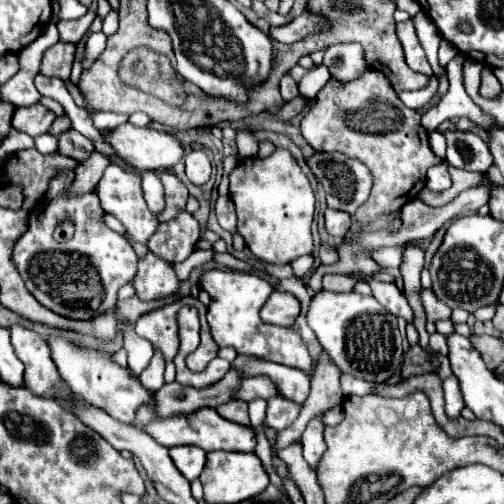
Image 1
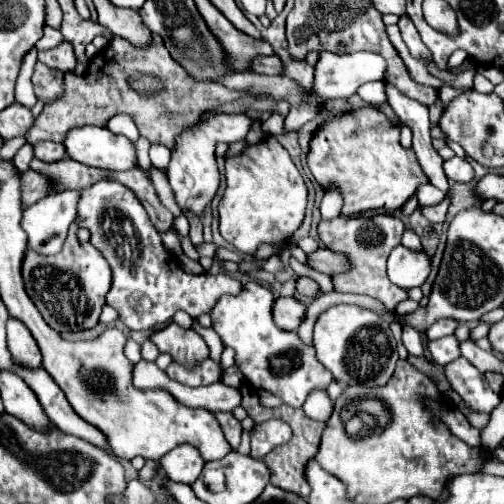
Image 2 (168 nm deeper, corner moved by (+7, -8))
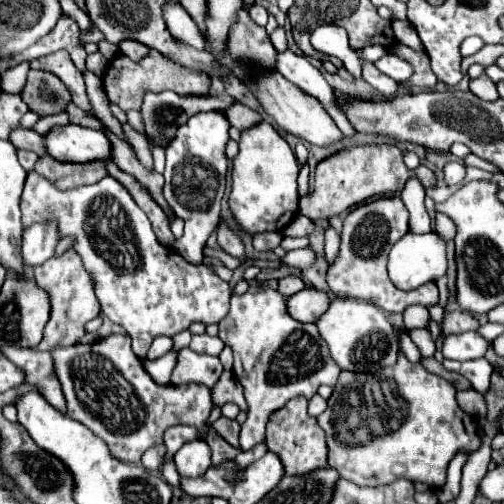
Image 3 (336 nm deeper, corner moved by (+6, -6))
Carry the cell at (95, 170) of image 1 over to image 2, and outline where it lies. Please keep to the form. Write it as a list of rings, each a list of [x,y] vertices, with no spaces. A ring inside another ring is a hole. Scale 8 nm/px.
[[[63,190],[23,210],[21,228],[27,234],[29,248],[43,256],[51,256],[61,250],[69,224],[77,214],[79,196],[81,192],[77,190]]]

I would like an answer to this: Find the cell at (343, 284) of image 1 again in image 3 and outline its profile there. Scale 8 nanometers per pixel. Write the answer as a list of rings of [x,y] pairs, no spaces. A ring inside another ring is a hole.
[[[286,276],[286,278],[278,280],[278,292],[280,292],[284,298],[288,298],[288,296],[300,292],[300,290],[304,290],[304,282],[302,282],[302,278],[298,278],[298,276]]]

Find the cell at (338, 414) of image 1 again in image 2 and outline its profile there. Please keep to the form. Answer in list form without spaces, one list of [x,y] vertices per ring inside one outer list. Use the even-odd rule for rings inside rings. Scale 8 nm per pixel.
[[[243,384],[243,386],[239,388],[239,392],[241,392],[241,396],[243,396],[241,406],[247,410],[249,418],[253,418],[255,422],[265,422],[265,420],[277,418],[277,420],[285,420],[285,422],[291,426],[293,436],[291,436],[289,444],[271,450],[263,460],[265,460],[265,464],[271,468],[271,482],[273,482],[275,486],[279,486],[279,488],[283,488],[283,490],[287,490],[287,492],[295,492],[295,494],[299,494],[299,496],[309,496],[309,484],[307,484],[307,480],[305,480],[305,464],[307,464],[309,458],[315,458],[315,454],[317,454],[317,448],[319,448],[319,440],[321,440],[321,432],[323,432],[323,428],[325,428],[325,422],[309,420],[301,408],[299,408],[299,412],[297,412],[297,408],[291,408],[291,406],[263,408],[263,406],[259,406],[259,398],[257,398],[257,394],[251,390],[249,384]]]

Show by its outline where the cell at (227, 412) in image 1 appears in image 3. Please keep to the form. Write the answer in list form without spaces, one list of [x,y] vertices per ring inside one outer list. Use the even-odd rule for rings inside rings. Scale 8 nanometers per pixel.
[[[220,416],[220,418],[212,424],[212,428],[214,428],[214,430],[216,430],[228,444],[232,444],[232,446],[238,448],[240,424],[238,424],[236,420],[230,420],[230,418],[226,418],[226,416]]]

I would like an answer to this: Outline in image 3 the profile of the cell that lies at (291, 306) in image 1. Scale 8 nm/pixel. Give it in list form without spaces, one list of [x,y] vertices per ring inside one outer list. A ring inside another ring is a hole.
[[[304,288],[286,300],[288,314],[298,322],[316,322],[328,310],[328,304],[328,296],[314,288]]]

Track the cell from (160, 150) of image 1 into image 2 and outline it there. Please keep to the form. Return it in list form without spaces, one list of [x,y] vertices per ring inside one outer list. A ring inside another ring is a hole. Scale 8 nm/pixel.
[[[85,126],[71,128],[65,136],[65,152],[79,164],[105,168],[105,170],[129,170],[135,168],[135,144],[125,136],[111,134],[107,128]]]

